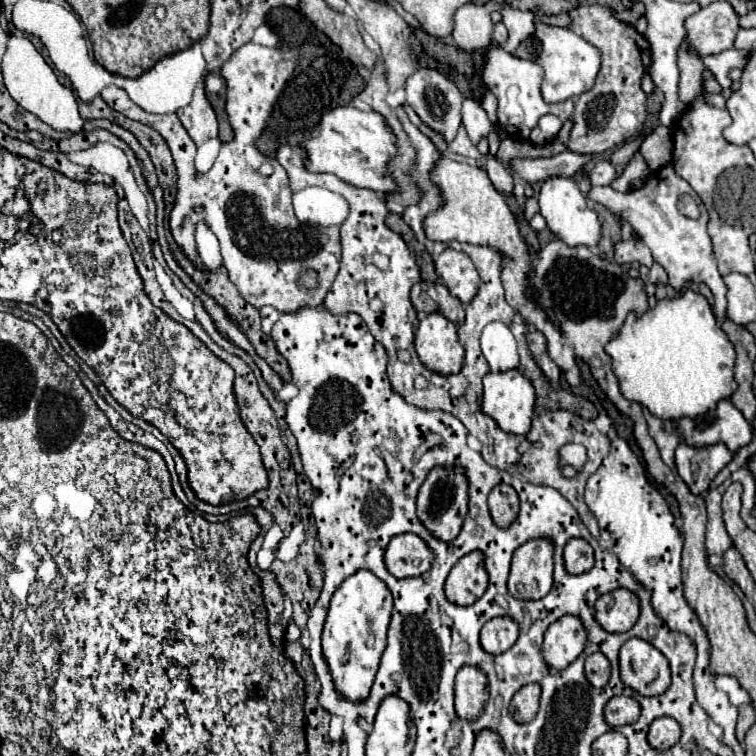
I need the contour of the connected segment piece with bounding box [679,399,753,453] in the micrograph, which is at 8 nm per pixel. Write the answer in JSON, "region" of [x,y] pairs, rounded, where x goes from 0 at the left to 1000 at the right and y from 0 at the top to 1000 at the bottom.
{"region":[[[962,528],[962,530],[954,530],[948,536],[946,544],[938,544],[933,552],[922,552],[922,554],[901,554],[898,557],[898,567],[906,578],[906,583],[911,589],[946,589],[946,586],[959,586],[970,599],[980,591],[985,591],[993,581],[996,581],[996,570],[993,570],[993,562],[988,560],[988,554],[983,552],[983,546],[978,546],[978,541]]]}

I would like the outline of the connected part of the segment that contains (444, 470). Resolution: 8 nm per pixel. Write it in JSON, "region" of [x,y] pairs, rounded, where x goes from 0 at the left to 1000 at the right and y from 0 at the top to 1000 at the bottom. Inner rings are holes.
{"region":[[[575,618],[567,623],[552,655],[552,684],[581,713],[597,716],[607,708],[618,681],[618,628],[612,618]]]}

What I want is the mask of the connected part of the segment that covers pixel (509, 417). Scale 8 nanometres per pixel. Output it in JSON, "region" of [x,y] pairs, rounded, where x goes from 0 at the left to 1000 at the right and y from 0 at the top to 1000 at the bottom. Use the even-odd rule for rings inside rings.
{"region":[[[676,488],[665,493],[644,493],[639,499],[639,509],[642,509],[639,546],[652,552],[657,562],[671,573],[681,573],[681,575],[700,573],[702,554],[708,546],[708,515],[702,504],[687,488]]]}

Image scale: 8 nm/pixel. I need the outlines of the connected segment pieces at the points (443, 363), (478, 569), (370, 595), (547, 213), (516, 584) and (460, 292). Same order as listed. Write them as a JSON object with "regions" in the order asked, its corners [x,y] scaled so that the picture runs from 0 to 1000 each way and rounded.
{"regions":[[[[567,414],[554,425],[549,462],[557,480],[583,496],[607,493],[612,485],[612,456],[604,448],[604,430],[583,414]]],[[[623,729],[597,753],[589,771],[589,787],[597,798],[623,800],[642,784],[644,774],[647,763],[642,737],[634,729]]],[[[475,753],[459,763],[438,790],[427,829],[427,866],[435,877],[446,914],[464,927],[480,927],[491,914],[501,872],[512,853],[517,806],[517,782],[512,779],[509,769],[485,753]]],[[[729,234],[716,245],[713,253],[713,274],[716,284],[724,292],[724,300],[731,306],[734,313],[747,319],[755,327],[776,324],[784,327],[795,316],[795,295],[790,290],[790,282],[776,271],[776,263],[769,258],[761,237],[755,234]]],[[[710,710],[679,731],[673,782],[681,792],[716,792],[731,774],[731,716]]],[[[589,329],[575,343],[575,356],[589,372],[589,377],[594,380],[594,385],[602,393],[607,393],[615,403],[628,393],[636,369],[620,337],[615,337],[612,332]]]]}

